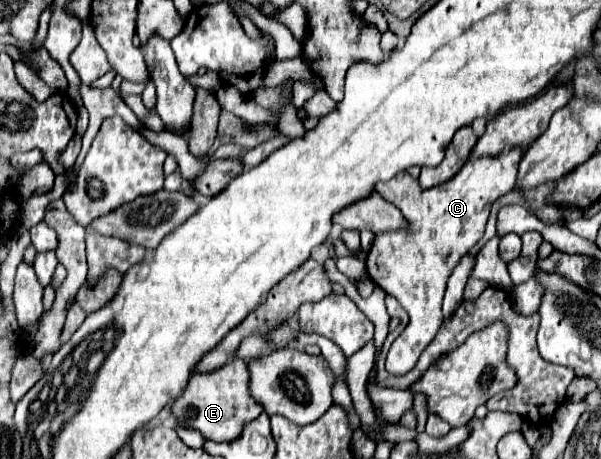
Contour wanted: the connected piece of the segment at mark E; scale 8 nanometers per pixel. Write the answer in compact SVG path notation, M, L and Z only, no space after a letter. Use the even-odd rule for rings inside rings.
M235 359L211 373L197 373L189 379L185 395L171 405L171 415L179 425L197 429L205 439L231 441L241 433L243 423L255 419L263 411L263 407L249 395L247 383L249 371L243 359Z

